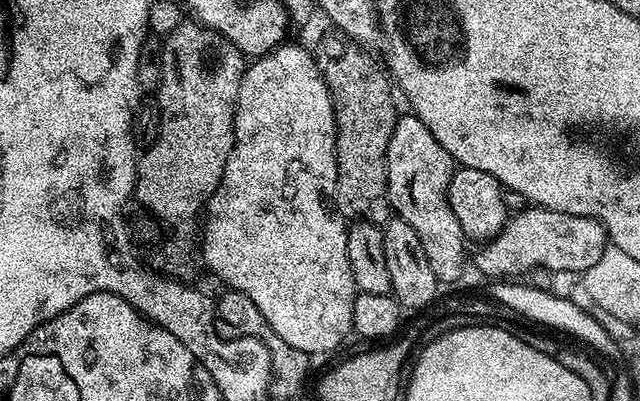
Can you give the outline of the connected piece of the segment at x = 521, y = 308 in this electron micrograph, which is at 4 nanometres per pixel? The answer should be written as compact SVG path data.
M500 279L491 283L494 284L489 287L487 296L499 306L502 304L520 317L523 316L534 323L570 335L584 343L585 345L582 345L585 348L590 347L589 350L600 352L604 358L610 361L621 359L622 351L624 351L623 346L614 341L606 332L606 329L603 329L602 325L599 325L594 317L590 317L578 305L573 305L570 301L565 301L560 297L554 297L547 288L540 288L532 283L524 285L522 284L524 282L512 279Z

